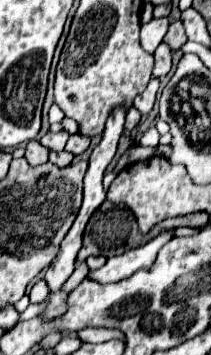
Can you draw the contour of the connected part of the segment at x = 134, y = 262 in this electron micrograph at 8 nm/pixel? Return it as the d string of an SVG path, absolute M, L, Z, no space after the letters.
M162 229L152 241L148 241L132 251L126 251L122 255L110 257L104 267L90 271L88 277L96 279L100 283L114 283L114 281L130 277L132 273L136 273L140 269L148 269L154 265L160 247L164 247L172 237L174 237L174 229Z

